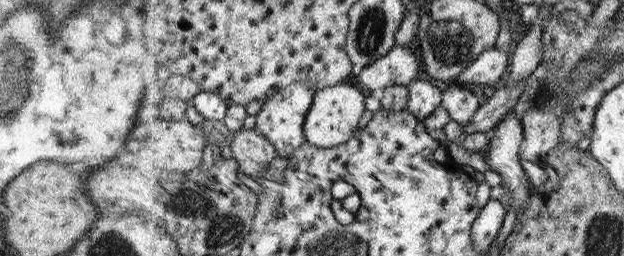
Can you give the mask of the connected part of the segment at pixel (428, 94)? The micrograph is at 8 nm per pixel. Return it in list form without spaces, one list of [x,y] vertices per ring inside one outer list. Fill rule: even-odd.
[[[416,80],[409,83],[409,103],[406,107],[414,116],[424,119],[442,104],[442,91],[431,82]]]

